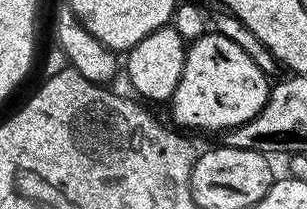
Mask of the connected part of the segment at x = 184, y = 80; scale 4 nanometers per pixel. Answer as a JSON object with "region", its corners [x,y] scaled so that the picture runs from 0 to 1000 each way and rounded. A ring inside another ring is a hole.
{"region":[[[678,148],[609,230],[593,368],[554,478],[557,584],[586,617],[629,608],[638,627],[694,636],[743,627],[831,560],[866,502],[876,431],[876,364],[785,225],[717,158]]]}

